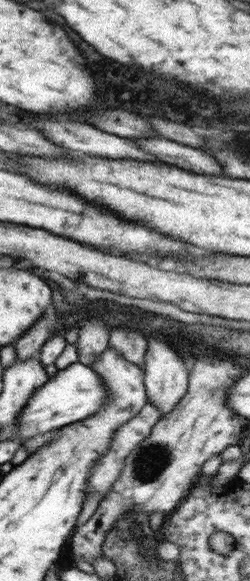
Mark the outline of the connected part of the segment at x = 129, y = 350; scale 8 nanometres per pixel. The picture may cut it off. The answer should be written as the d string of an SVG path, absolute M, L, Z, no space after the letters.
M113 327L109 332L109 345L112 346L120 357L132 361L138 366L144 361L146 353L146 339L140 331L130 327Z

